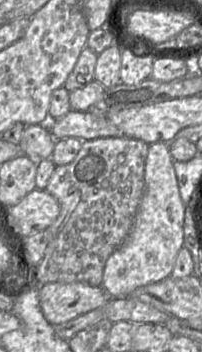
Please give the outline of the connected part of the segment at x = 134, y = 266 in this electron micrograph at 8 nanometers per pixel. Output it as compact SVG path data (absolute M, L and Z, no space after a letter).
M149 144L145 161L145 189L134 216L133 226L124 242L108 257L102 288L109 298L128 297L137 288L169 277L183 247L186 205L180 196L174 160L169 144Z

